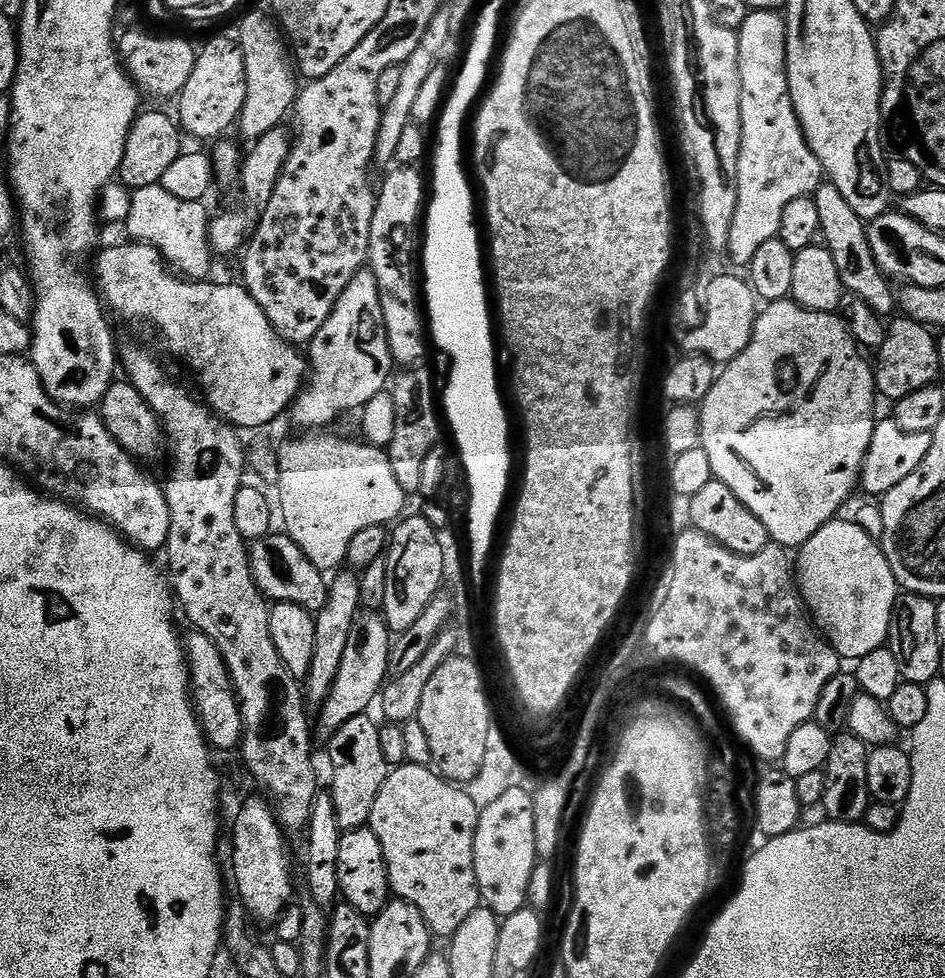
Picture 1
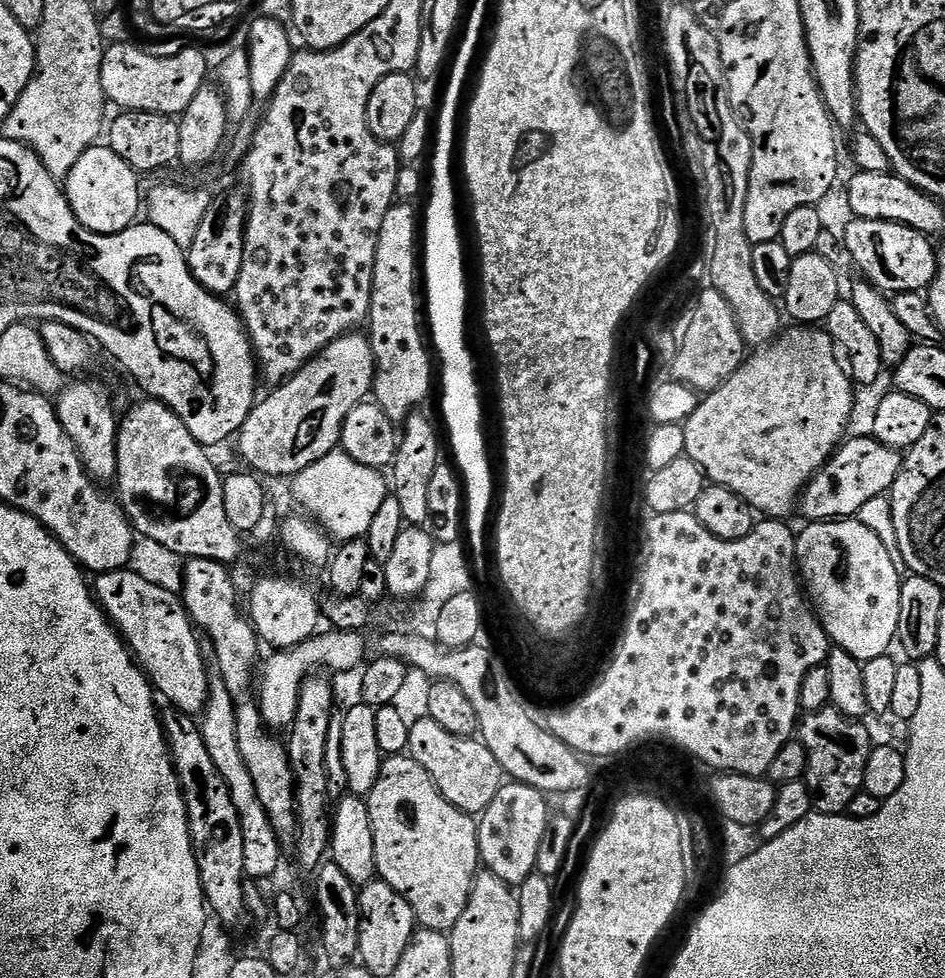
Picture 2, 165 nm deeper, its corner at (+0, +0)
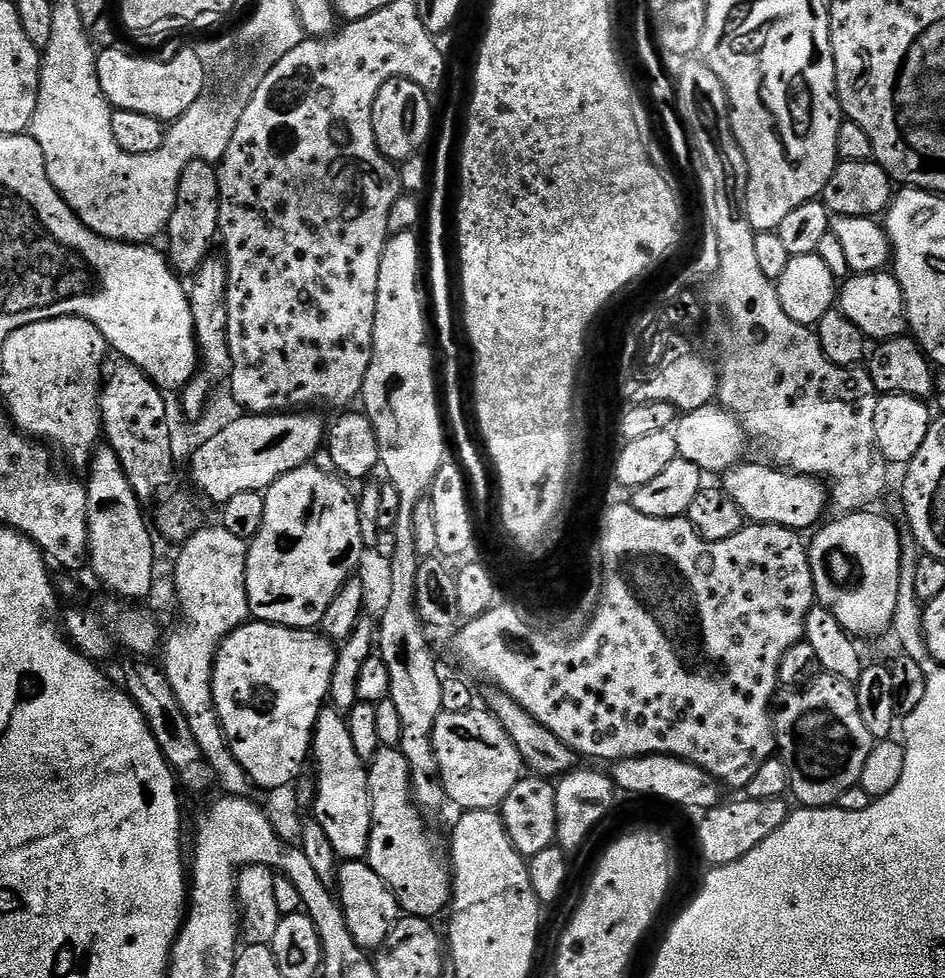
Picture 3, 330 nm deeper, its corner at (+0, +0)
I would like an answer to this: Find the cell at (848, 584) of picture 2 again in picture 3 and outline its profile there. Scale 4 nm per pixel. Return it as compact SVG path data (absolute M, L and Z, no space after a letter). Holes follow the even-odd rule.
M876 510L840 514L832 519L836 520L829 519L807 545L819 607L830 610L854 638L887 633L894 606L898 606L900 532L894 521L879 516Z

